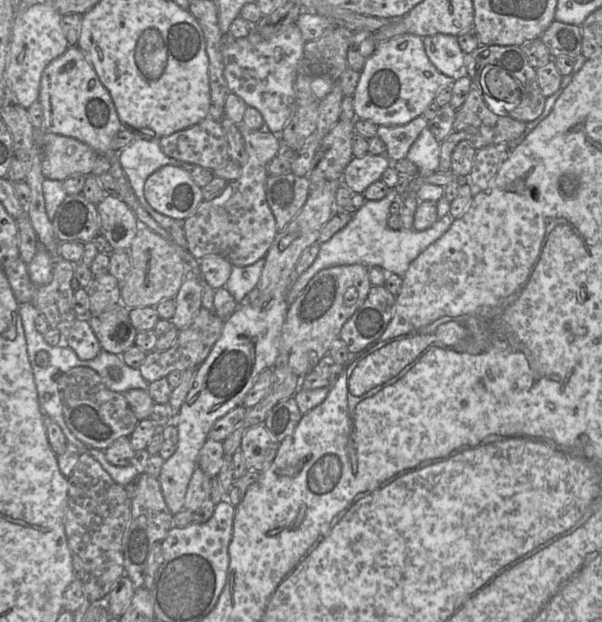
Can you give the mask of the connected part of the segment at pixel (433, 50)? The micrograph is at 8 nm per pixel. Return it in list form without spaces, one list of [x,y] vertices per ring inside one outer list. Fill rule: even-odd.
[[[435,34],[423,37],[425,52],[435,68],[455,80],[465,74],[466,55],[456,36]]]

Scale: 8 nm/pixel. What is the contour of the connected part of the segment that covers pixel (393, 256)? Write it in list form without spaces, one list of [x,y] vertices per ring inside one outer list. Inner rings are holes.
[[[392,188],[381,200],[366,200],[352,215],[352,219],[345,227],[336,232],[328,241],[322,243],[312,265],[289,288],[286,294],[287,304],[290,305],[296,300],[308,282],[319,271],[332,266],[352,264],[361,264],[367,267],[376,266],[387,274],[394,273],[403,277],[419,254],[444,235],[455,220],[449,214],[438,219],[430,228],[423,231],[413,228],[393,230],[388,226],[387,220],[390,205],[397,195],[399,194],[395,188]]]

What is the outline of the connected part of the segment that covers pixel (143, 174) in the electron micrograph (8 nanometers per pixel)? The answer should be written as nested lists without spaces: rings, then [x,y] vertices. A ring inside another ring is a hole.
[[[136,139],[130,145],[117,150],[117,153],[138,201],[153,219],[167,231],[175,224],[183,222],[155,211],[144,196],[144,185],[147,178],[161,167],[172,165],[183,169],[187,162],[165,155],[155,139]]]

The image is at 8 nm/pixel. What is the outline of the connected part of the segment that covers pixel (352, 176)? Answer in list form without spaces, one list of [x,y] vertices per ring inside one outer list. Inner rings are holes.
[[[367,153],[362,157],[353,157],[344,170],[342,183],[353,192],[362,194],[372,183],[381,180],[382,174],[390,166],[392,166],[392,162],[385,154]]]

